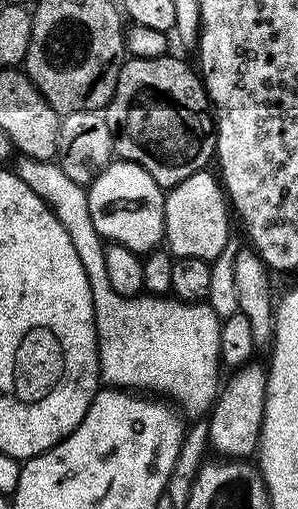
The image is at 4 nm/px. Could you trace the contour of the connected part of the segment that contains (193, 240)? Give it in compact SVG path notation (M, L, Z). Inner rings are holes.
M214 172L194 173L189 175L189 179L166 190L163 198L163 235L165 245L171 248L172 258L188 257L213 262L232 236L230 220L227 194Z

